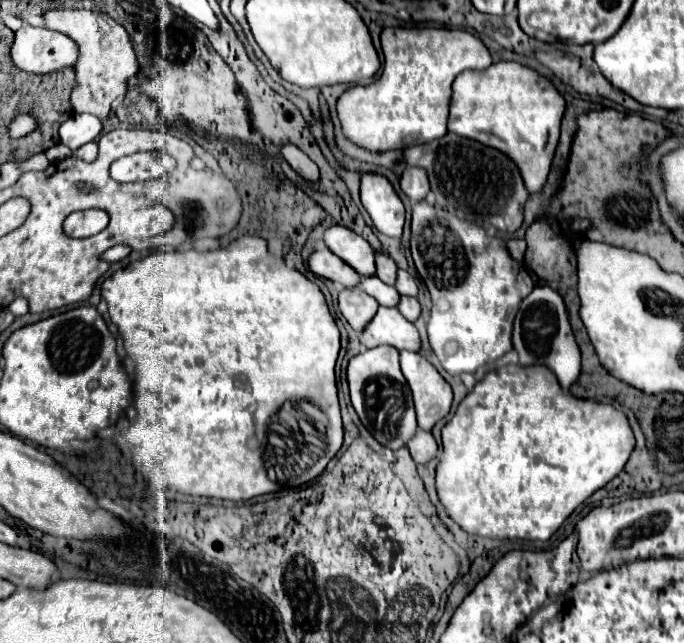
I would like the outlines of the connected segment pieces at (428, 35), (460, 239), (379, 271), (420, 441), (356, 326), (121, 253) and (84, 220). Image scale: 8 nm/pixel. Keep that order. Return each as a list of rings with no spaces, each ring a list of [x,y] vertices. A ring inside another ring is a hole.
[[[386,27],[380,41],[384,53],[382,77],[372,85],[348,89],[336,103],[344,137],[370,153],[424,145],[444,137],[452,81],[462,71],[488,69],[492,65],[488,49],[466,31],[436,27]]]
[[[422,201],[420,205],[414,205],[414,209],[412,209],[412,241],[410,241],[410,245],[412,245],[412,259],[414,259],[414,265],[416,265],[416,269],[418,269],[418,275],[422,277],[422,281],[424,281],[424,285],[426,285],[430,297],[432,297],[432,317],[430,317],[430,321],[428,321],[428,341],[430,341],[432,351],[434,351],[436,357],[440,359],[442,367],[444,367],[450,375],[476,373],[478,367],[486,367],[488,363],[494,363],[494,361],[498,361],[502,355],[506,355],[508,351],[512,351],[512,341],[510,341],[510,337],[512,337],[512,321],[514,321],[514,317],[516,317],[516,311],[518,311],[520,301],[534,289],[534,283],[532,283],[532,277],[528,275],[528,271],[526,271],[518,261],[514,261],[514,259],[508,255],[506,243],[500,241],[500,239],[496,239],[496,237],[494,237],[494,241],[492,241],[492,237],[488,237],[488,235],[484,233],[484,229],[480,229],[478,225],[468,223],[468,221],[460,221],[456,215],[452,215],[452,213],[448,213],[448,211],[442,211],[442,209],[436,209],[436,207],[428,205],[426,201]]]
[[[376,253],[376,275],[378,275],[384,283],[394,285],[394,281],[396,281],[396,271],[398,271],[398,267],[396,267],[396,263],[394,263],[394,259],[392,259],[390,255],[386,255],[386,253]]]
[[[422,429],[416,431],[416,435],[406,443],[406,447],[410,449],[410,455],[416,463],[428,463],[438,453],[436,439],[432,437],[432,433],[422,431]]]
[[[360,287],[342,289],[338,301],[340,301],[342,315],[352,325],[352,329],[358,333],[360,333],[360,329],[364,329],[364,325],[368,325],[368,321],[374,317],[374,313],[378,309],[376,299],[364,295]]]
[[[116,245],[116,247],[106,249],[106,251],[100,255],[100,259],[106,261],[106,263],[114,263],[114,261],[124,259],[128,253],[130,253],[130,247],[126,247],[126,245]]]
[[[86,209],[70,213],[64,221],[64,233],[68,237],[84,239],[100,233],[108,225],[108,213],[100,209]]]

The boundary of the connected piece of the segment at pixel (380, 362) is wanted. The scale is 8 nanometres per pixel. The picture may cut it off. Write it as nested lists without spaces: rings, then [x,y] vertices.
[[[388,345],[366,349],[364,353],[350,359],[346,377],[352,407],[356,409],[364,427],[384,447],[400,449],[416,431],[416,415],[412,405],[412,393],[398,365],[398,351]]]

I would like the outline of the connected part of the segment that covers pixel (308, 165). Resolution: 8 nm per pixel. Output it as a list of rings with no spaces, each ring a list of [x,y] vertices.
[[[292,143],[282,145],[280,147],[280,155],[290,163],[290,167],[298,175],[302,175],[308,181],[316,181],[316,177],[318,177],[318,165],[304,151],[300,151],[296,145],[292,145]]]

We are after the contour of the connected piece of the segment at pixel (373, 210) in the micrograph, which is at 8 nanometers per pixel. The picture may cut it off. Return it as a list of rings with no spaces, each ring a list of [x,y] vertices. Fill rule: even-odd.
[[[372,173],[362,175],[360,197],[374,227],[386,237],[400,239],[404,227],[404,205],[388,179]]]

